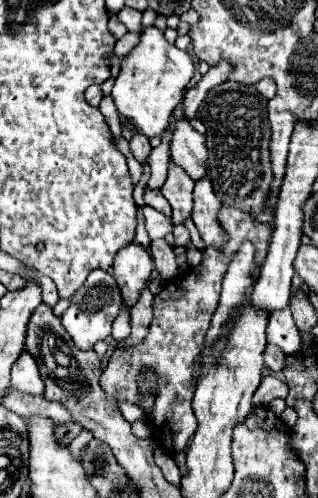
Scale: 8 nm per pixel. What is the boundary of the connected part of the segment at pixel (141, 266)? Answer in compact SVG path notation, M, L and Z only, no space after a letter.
M136 241L128 243L114 257L112 275L120 287L120 293L126 305L134 305L138 301L138 293L140 289L144 289L150 277L150 271L152 271L152 257Z

